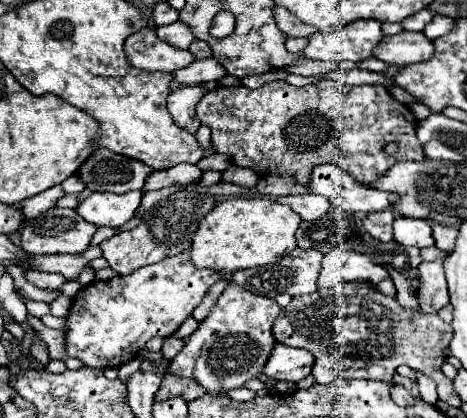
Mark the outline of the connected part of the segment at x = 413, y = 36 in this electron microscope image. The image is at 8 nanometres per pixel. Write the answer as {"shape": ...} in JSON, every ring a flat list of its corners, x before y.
{"shape":[[403,30,395,36,385,36,381,40,381,46,377,46,375,58,397,66,409,66,429,60,433,52,435,44,423,32]]}

